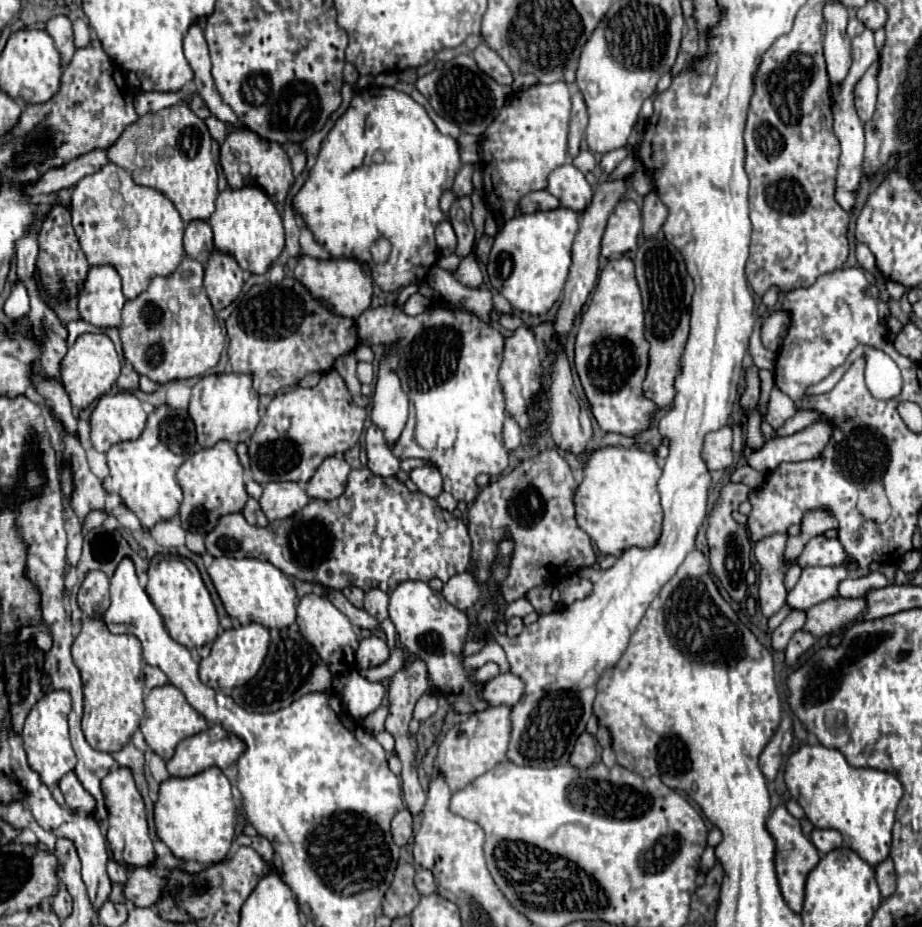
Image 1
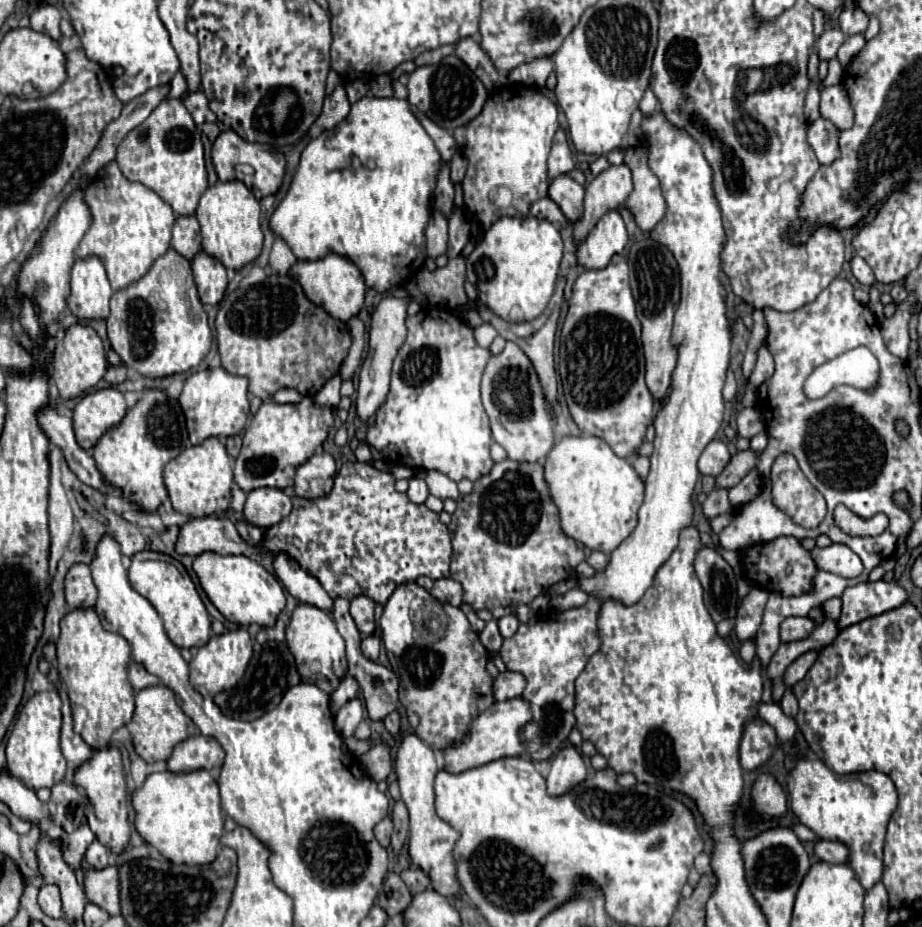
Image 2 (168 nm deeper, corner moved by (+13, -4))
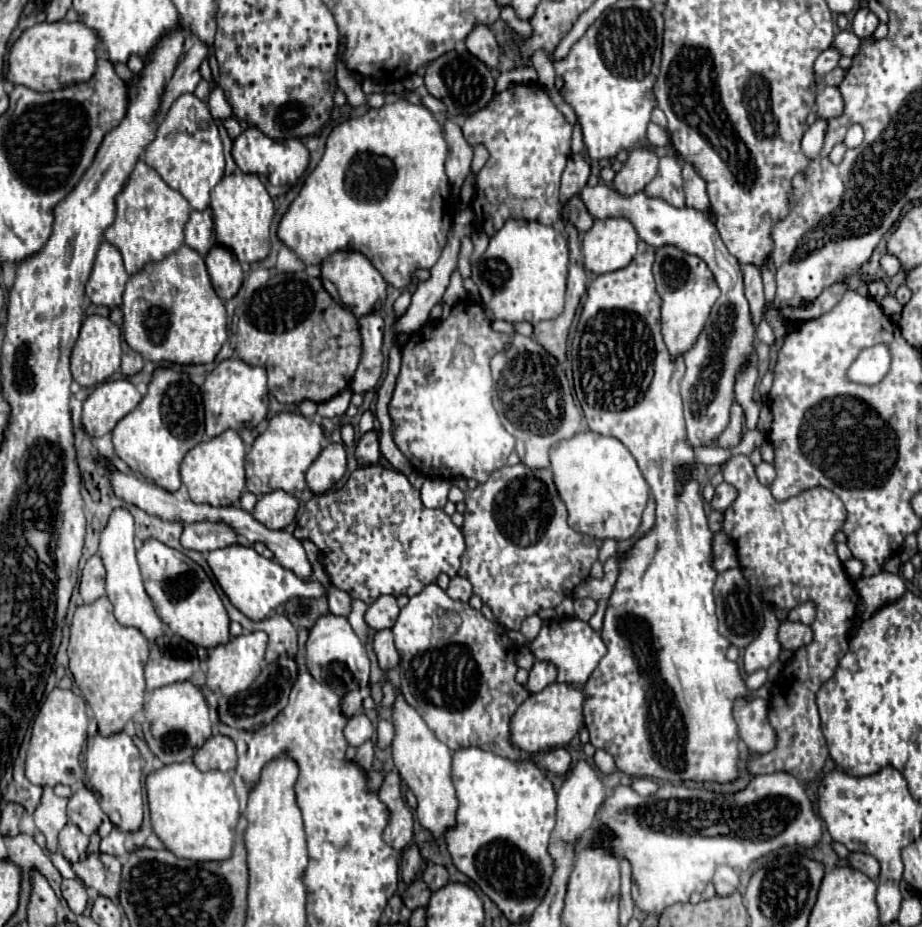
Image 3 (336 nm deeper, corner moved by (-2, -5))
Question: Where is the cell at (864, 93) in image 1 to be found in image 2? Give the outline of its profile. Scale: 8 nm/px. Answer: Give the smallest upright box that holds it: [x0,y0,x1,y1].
[820,84,854,130]

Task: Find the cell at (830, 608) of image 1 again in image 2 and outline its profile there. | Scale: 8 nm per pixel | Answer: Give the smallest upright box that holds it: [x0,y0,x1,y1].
[780,618,816,642]

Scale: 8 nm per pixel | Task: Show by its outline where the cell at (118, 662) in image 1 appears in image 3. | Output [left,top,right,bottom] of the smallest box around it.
[67,597,149,737]

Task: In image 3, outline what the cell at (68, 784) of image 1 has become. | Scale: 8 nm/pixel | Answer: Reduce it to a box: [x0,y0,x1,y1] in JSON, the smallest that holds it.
[67,787,103,835]

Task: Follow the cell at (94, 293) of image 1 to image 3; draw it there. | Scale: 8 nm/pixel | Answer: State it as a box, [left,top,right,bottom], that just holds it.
[85,241,129,309]

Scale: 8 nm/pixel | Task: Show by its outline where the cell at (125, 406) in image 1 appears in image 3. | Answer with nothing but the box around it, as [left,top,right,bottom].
[83,379,141,437]

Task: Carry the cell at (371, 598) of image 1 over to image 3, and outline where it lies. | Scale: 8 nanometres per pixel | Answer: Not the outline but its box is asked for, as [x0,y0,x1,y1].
[365,595,399,631]

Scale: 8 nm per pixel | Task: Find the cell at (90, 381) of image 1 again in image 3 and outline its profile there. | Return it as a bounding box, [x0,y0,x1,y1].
[71,315,121,387]

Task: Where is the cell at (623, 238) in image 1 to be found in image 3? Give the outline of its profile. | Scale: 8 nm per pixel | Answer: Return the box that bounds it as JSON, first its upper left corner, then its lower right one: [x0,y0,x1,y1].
[583,219,639,275]

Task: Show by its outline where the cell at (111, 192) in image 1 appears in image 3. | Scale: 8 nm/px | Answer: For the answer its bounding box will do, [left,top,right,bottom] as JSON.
[105,159,191,275]

